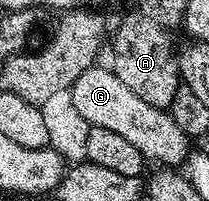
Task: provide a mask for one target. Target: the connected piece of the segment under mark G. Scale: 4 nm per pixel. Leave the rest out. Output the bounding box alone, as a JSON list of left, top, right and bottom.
[71,65,191,169]

